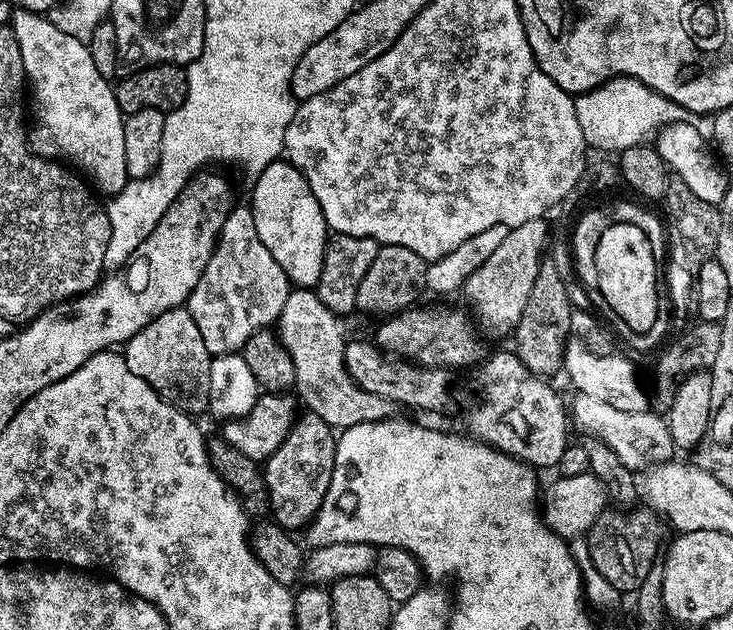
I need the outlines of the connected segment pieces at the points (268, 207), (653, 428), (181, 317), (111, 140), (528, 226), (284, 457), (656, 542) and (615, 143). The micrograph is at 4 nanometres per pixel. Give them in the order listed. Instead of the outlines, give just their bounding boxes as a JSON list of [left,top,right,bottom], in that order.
[[250,160,328,289],[570,394,674,470],[124,307,212,414],[10,11,130,197],[462,219,548,337],[262,414,336,530],[586,510,660,594],[574,76,714,151]]

